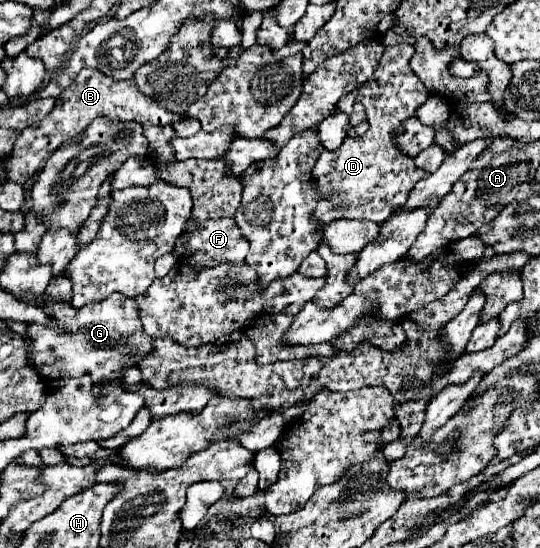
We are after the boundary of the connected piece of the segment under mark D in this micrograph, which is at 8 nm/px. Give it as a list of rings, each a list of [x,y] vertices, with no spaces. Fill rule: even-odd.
[[[401,43],[387,47],[373,77],[357,87],[355,99],[363,103],[369,121],[369,131],[363,137],[347,137],[337,151],[323,151],[313,167],[313,177],[321,183],[321,203],[317,205],[317,221],[329,223],[333,219],[369,219],[383,223],[393,211],[401,209],[415,187],[417,179],[429,175],[415,165],[415,157],[403,153],[395,145],[397,129],[427,101],[429,91],[413,75],[409,59],[415,47]]]

